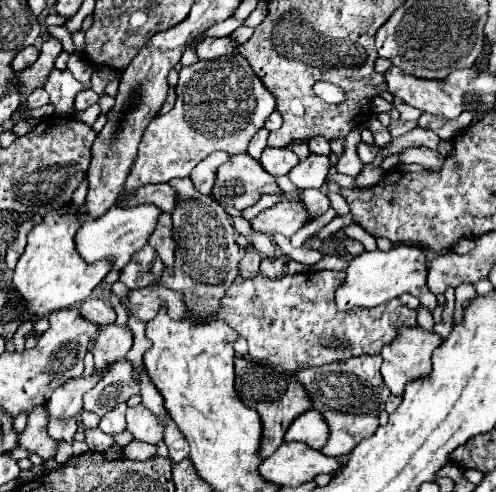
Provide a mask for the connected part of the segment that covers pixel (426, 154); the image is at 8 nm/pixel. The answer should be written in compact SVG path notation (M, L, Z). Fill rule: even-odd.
M407 148L399 154L399 160L405 164L411 164L411 162L421 164L427 170L437 170L443 166L445 156L441 156L437 150L431 150L431 148Z

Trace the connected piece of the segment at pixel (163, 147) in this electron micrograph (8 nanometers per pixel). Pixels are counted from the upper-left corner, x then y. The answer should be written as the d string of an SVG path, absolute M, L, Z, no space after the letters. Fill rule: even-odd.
M241 54L233 56L221 56L217 60L205 62L199 60L193 66L183 66L179 72L179 84L177 84L177 102L173 110L167 114L159 114L151 120L147 130L143 132L141 144L139 144L139 154L131 166L131 174L127 178L127 184L123 192L133 192L139 186L145 184L161 184L169 182L171 178L185 178L191 174L191 170L205 160L211 152L215 150L225 150L229 154L243 154L247 150L249 140L253 134L263 128L265 118L275 110L275 98L263 82L253 74L251 66Z

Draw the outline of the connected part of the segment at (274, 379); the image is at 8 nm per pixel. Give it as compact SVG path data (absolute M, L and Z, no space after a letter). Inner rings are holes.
M235 356L235 390L239 400L261 416L263 434L261 434L259 456L263 460L283 444L283 436L291 420L295 420L295 416L311 408L311 400L307 400L307 392L303 392L303 386L295 380L291 372L279 372L271 366L265 366L241 356Z

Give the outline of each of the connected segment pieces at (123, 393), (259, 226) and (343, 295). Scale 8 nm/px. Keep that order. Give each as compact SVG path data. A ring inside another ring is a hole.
M127 358L117 360L109 364L109 368L103 372L103 378L93 386L91 392L87 392L83 398L83 408L103 416L135 394L139 394L139 372Z
M283 200L269 210L259 212L255 220L251 220L253 230L263 234L283 234L291 238L307 220L307 210L303 202L297 200Z
M395 246L389 252L363 252L361 256L353 258L347 266L347 276L341 282L341 286L335 290L335 302L341 312L349 312L355 308L375 308L391 298L401 296L403 292L417 294L421 300L421 306L427 310L437 308L437 300L433 294L425 288L427 278L427 258L425 252L415 246Z

